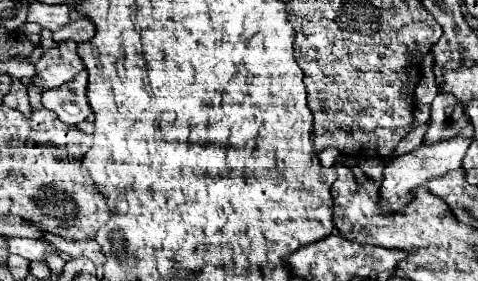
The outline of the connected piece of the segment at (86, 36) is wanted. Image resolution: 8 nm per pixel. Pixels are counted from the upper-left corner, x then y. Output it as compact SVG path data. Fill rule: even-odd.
M80 18L80 20L72 22L72 24L66 24L66 26L60 28L58 32L54 32L54 34L52 34L52 40L54 40L56 44L68 42L68 40L80 44L80 42L90 40L92 36L94 36L94 24L92 24L88 18Z

